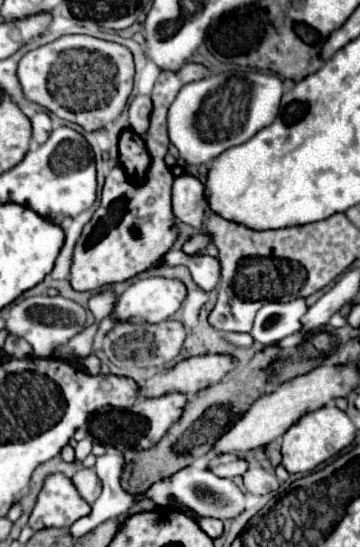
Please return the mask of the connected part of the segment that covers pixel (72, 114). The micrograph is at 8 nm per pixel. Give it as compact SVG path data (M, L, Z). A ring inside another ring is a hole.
M61 36L27 52L17 68L27 100L41 104L67 122L79 124L87 132L103 128L123 112L133 90L133 74L129 48L93 36Z

